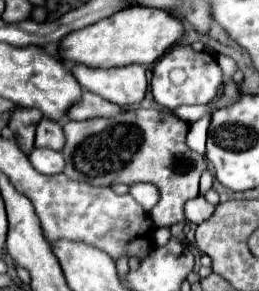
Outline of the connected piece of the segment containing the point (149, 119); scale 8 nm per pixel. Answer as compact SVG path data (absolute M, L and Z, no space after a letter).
M124 109L120 115L110 119L100 117L86 121L66 121L64 133L64 175L92 185L152 183L160 191L160 201L152 211L154 225L170 227L184 221L184 203L198 197L200 175L206 169L206 161L186 145L186 121L178 119L170 111Z

